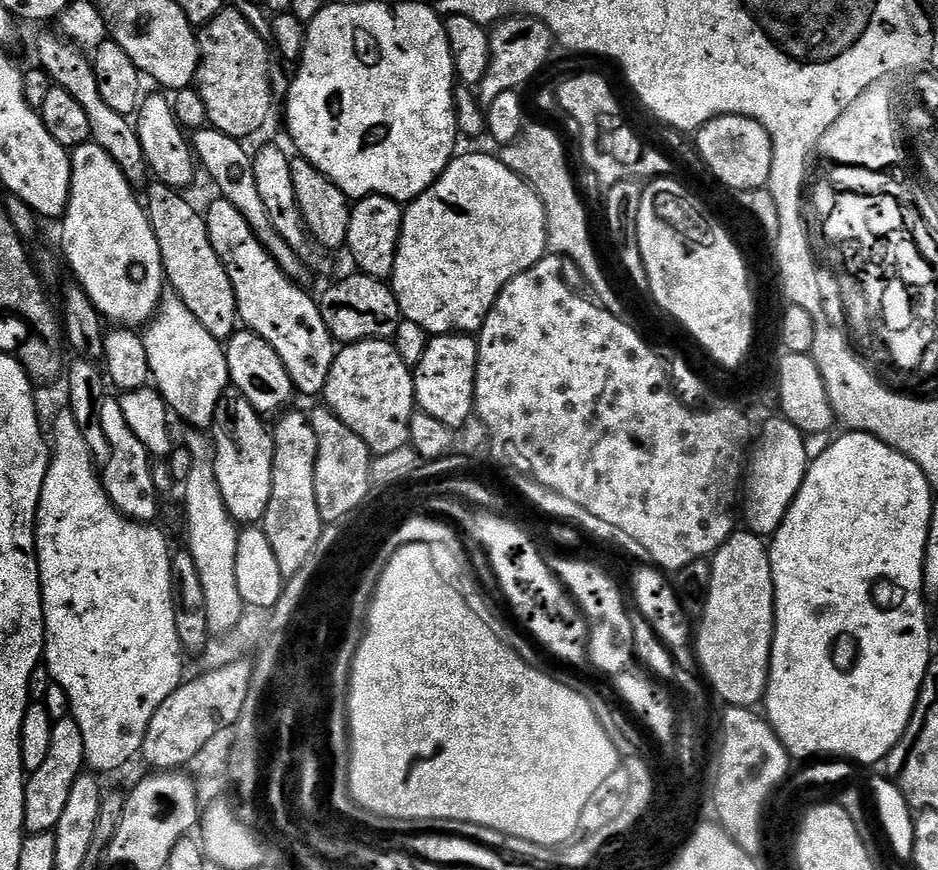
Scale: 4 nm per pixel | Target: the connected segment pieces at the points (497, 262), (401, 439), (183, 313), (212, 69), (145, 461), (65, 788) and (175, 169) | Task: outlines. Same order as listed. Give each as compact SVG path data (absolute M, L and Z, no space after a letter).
M468 152L465 156L460 155L453 155L452 161L446 166L444 173L423 194L404 208L400 241L394 258L394 270L390 277L390 287L392 293L398 298L401 317L410 322L418 322L418 326L422 326L422 330L426 330L432 336L479 333L481 326L486 322L486 314L490 314L500 291L514 278L518 278L518 274L530 270L549 251L546 214L538 194L532 187L521 176L514 174L514 170L510 170L510 166L503 164L499 155L487 156L484 152Z
M363 340L357 344L345 344L337 351L336 360L332 363L322 400L330 411L342 418L346 426L350 426L350 430L354 430L354 434L358 434L358 438L362 438L362 442L366 442L373 457L394 454L394 450L408 444L410 418L417 411L413 375L413 369L408 368L402 358L398 358L395 343L387 340Z
M171 290L165 291L160 297L160 306L156 309L156 315L143 329L142 335L146 346L146 358L150 358L151 383L161 398L168 403L171 415L181 416L186 422L184 424L193 429L211 429L218 402L230 388L225 345L202 327L202 322L198 322L198 318L194 318L194 314L186 310L186 302L182 302L182 298L178 298Z
M226 6L210 23L203 25L198 39L200 69L196 71L194 84L202 102L206 102L208 123L222 134L247 141L247 136L254 135L272 112L274 68L268 65L269 45L236 6Z
M103 399L100 416L103 433L106 434L106 440L110 444L110 460L102 468L104 489L110 502L130 520L155 521L157 519L156 511L159 510L162 500L156 493L151 477L153 457L146 450L146 446L142 446L142 442L138 442L134 430L130 430L130 425L126 423L126 418L122 415L119 399Z
M71 718L53 723L50 734L50 750L46 754L46 762L38 766L26 780L24 785L24 831L50 832L58 826L58 818L66 810L66 801L70 798L70 790L74 790L74 782L85 771L84 743L82 730L78 730L78 722Z
M167 95L148 96L141 99L140 107L134 117L134 127L138 142L142 142L142 154L149 173L152 172L159 183L167 188L184 190L198 176L198 160L194 155L189 137L176 116L172 113L172 101Z

